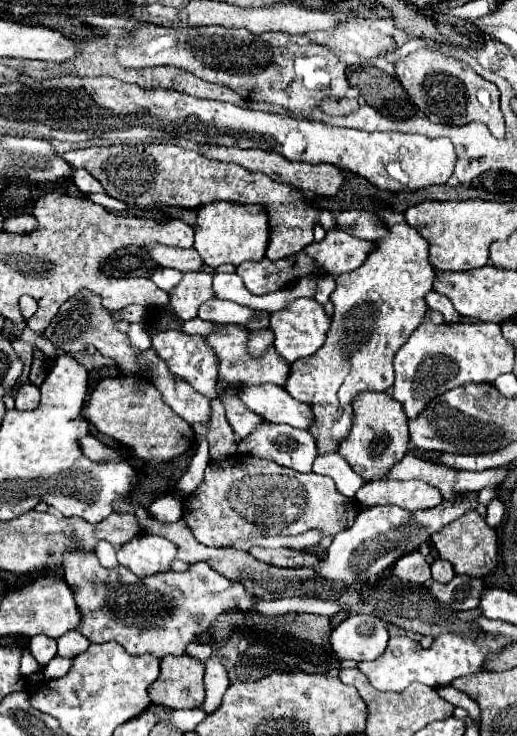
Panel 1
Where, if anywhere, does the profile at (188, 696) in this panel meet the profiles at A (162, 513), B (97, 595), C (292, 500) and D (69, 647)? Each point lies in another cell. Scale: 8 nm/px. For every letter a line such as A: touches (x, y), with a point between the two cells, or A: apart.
A: apart
B: touches (172, 654)
C: apart
D: apart

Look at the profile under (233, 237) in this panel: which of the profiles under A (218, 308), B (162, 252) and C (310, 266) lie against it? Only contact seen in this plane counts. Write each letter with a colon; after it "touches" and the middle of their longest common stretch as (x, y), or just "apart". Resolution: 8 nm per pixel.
A: apart
B: touches (199, 255)
C: touches (251, 260)

